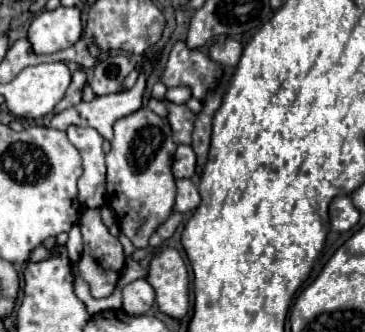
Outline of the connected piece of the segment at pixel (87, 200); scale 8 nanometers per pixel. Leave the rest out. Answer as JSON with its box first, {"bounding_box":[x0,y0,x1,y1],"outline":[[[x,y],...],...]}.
{"bounding_box":[67,128,105,206],"outline":[[[67,128],[69,142],[79,150],[83,160],[83,174],[79,178],[79,202],[83,206],[105,204],[105,152],[101,148],[103,138],[93,128]]]}

